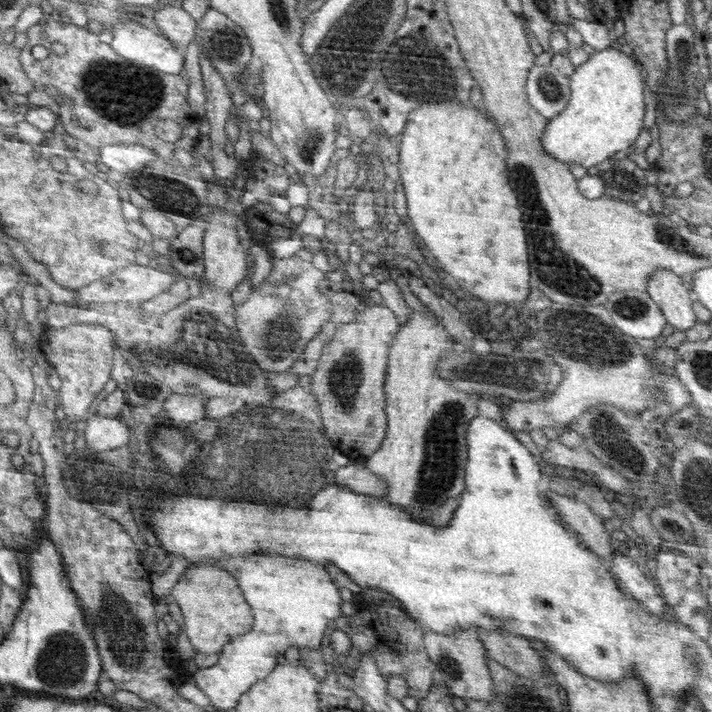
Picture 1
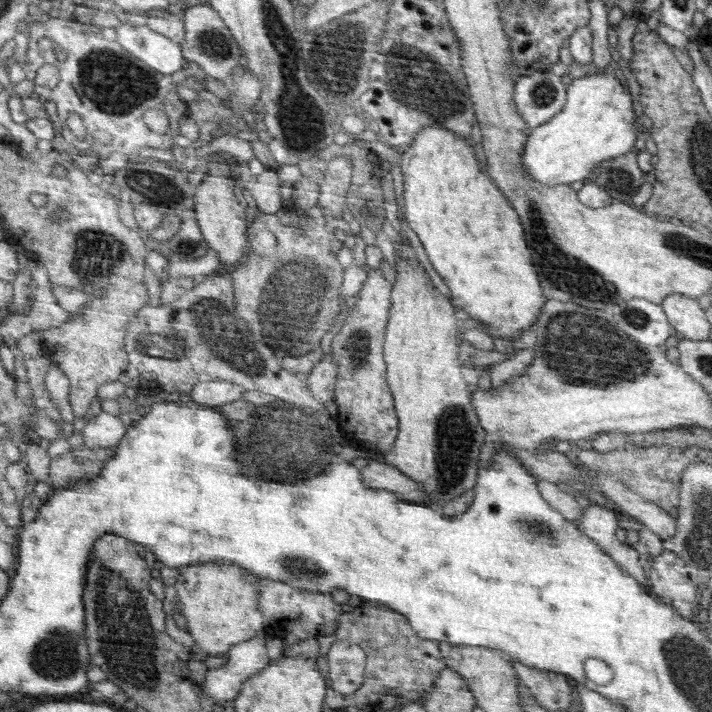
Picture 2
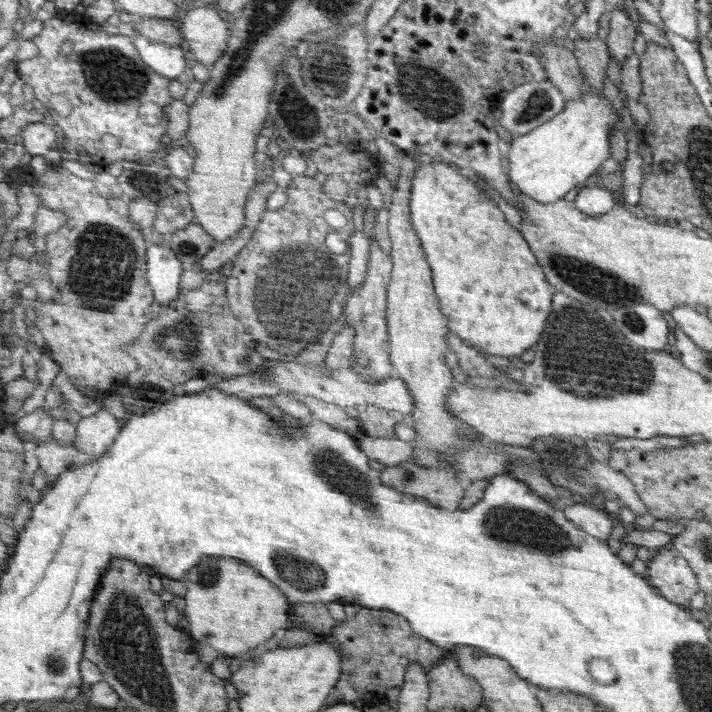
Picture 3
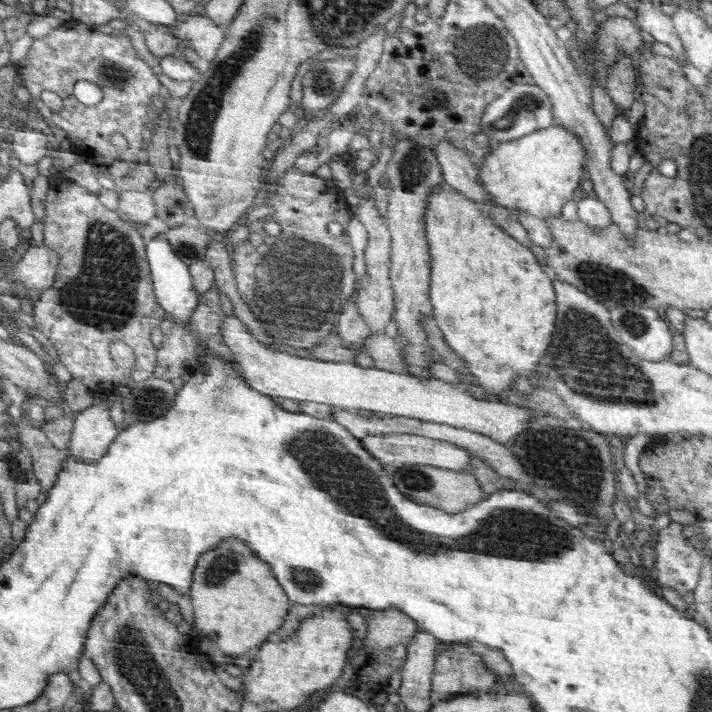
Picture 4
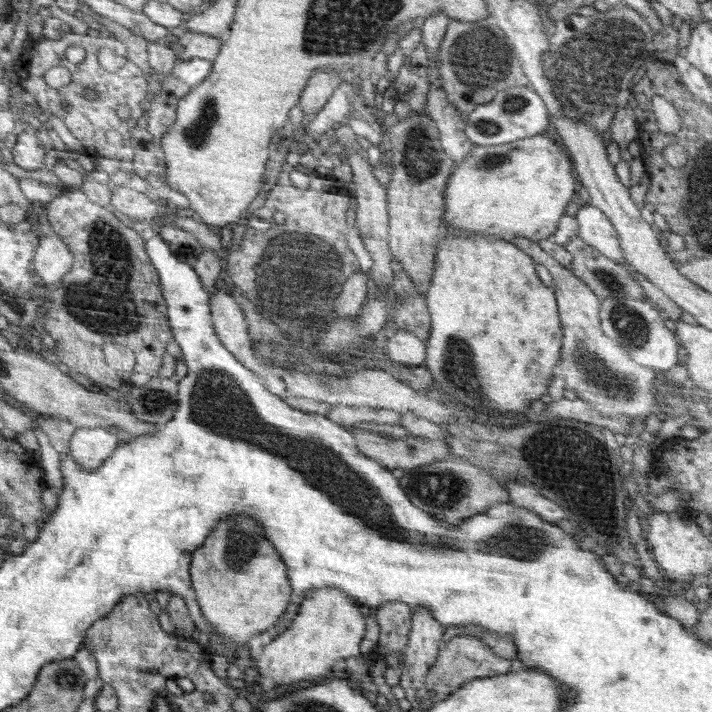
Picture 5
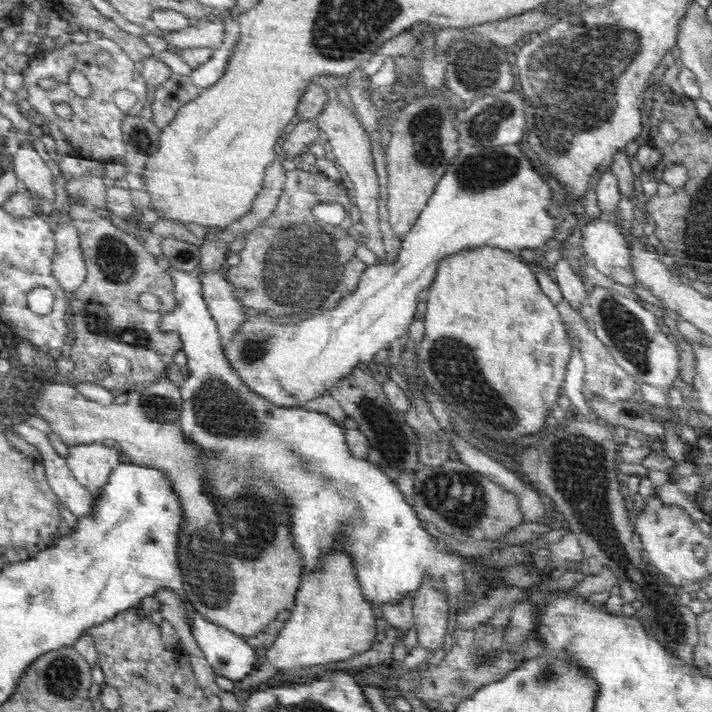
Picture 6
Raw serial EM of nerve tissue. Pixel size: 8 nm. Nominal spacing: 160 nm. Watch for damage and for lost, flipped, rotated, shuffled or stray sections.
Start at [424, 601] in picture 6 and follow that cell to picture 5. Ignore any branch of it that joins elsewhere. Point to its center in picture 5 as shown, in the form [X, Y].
[423, 646]

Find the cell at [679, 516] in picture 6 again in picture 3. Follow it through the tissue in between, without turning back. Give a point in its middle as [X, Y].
[672, 574]

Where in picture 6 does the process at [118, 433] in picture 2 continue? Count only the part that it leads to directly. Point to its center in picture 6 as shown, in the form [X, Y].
[91, 464]

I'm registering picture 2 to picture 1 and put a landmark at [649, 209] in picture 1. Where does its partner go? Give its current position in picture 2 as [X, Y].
[653, 214]

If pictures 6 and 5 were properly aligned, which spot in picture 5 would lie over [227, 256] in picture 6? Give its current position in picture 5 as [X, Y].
[225, 250]

